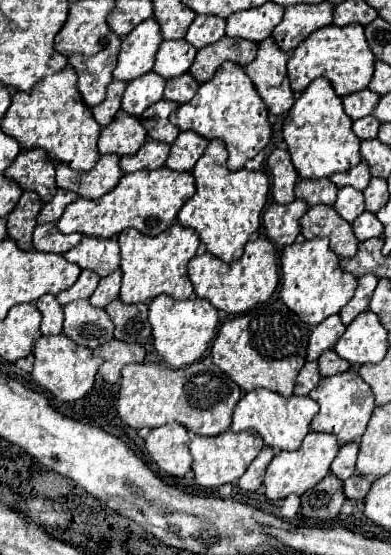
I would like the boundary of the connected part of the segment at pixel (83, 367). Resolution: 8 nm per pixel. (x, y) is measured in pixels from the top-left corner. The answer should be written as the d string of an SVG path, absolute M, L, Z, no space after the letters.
M64 334L40 336L34 344L32 376L42 388L50 390L62 402L74 402L74 400L82 398L92 388L98 366L100 366L100 360L92 354L90 348L76 344L72 338L68 338Z

